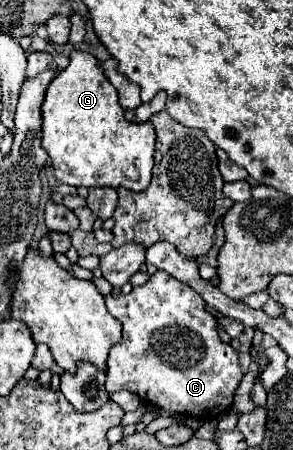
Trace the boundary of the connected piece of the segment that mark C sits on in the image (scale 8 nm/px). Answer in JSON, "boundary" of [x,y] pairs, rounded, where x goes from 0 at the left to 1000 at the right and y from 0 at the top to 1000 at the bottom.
{"boundary":[[[529,604],[488,636],[461,636],[433,658],[365,658],[358,667],[365,689],[420,720],[420,756],[372,782],[365,871],[447,867],[488,893],[509,893],[577,920],[741,929],[782,911],[795,876],[829,840],[816,787],[788,764],[754,760],[734,702],[659,640],[597,622],[570,604]]]}

